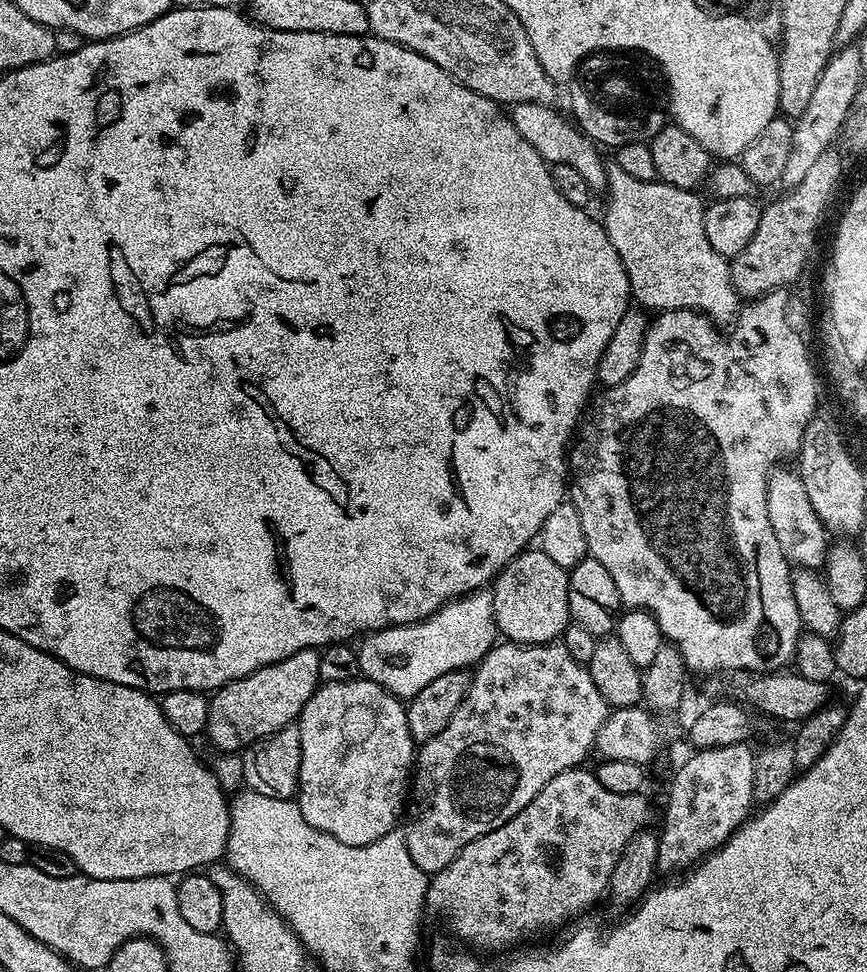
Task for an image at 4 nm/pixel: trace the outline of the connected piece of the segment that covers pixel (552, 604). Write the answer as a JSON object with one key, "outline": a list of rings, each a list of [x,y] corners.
{"outline":[[[525,550],[502,569],[491,585],[497,633],[505,641],[527,646],[559,641],[568,629],[568,572],[543,550]]]}

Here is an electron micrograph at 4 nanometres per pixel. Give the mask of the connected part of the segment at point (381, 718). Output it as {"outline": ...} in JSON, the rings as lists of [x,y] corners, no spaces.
{"outline":[[[357,678],[350,682],[321,683],[316,693],[309,698],[306,706],[298,717],[298,727],[302,738],[302,762],[300,763],[300,786],[298,789],[298,803],[302,810],[302,818],[314,826],[314,830],[330,834],[338,838],[338,842],[346,842],[346,846],[366,846],[378,838],[382,838],[387,832],[397,827],[396,815],[401,815],[406,804],[406,793],[410,788],[410,773],[414,768],[414,741],[408,730],[406,722],[406,708],[397,697],[392,696],[382,686],[378,686],[372,680]]]}

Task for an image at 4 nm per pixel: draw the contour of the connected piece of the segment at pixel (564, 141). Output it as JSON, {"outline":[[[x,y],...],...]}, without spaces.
{"outline":[[[522,102],[513,104],[510,108],[510,115],[518,134],[538,150],[538,154],[549,165],[566,164],[574,166],[574,170],[582,173],[582,178],[592,187],[593,193],[600,194],[608,186],[608,168],[604,160],[599,156],[597,145],[585,136],[575,123],[567,115],[564,116],[552,104],[539,104],[538,102]]]}

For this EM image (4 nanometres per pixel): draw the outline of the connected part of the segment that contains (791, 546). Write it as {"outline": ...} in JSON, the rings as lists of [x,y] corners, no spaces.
{"outline":[[[788,466],[777,467],[768,475],[766,504],[770,514],[770,526],[774,526],[778,546],[782,546],[782,554],[789,565],[799,566],[801,569],[823,569],[824,561],[828,558],[830,533],[818,518],[814,506],[810,506],[810,498],[806,494],[806,486],[799,471],[792,469],[791,472],[784,467]]]}

